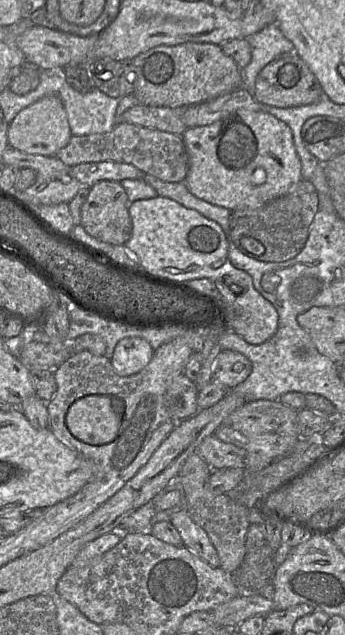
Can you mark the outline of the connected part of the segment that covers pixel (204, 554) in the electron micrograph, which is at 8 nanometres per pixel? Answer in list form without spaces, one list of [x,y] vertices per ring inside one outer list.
[[[186,510],[174,513],[169,522],[179,532],[183,546],[211,567],[220,568],[220,560],[215,547],[206,532],[191,519]]]

